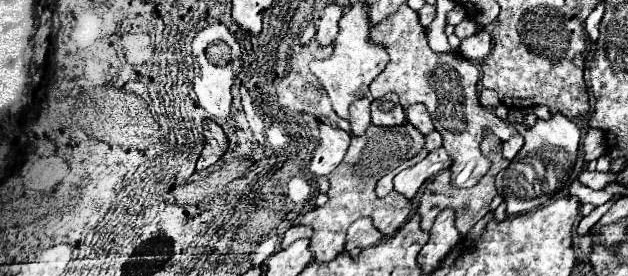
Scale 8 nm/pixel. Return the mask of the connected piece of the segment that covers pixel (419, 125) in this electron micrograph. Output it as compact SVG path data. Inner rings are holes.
M410 105L406 109L406 119L410 125L414 125L420 133L428 135L432 129L432 119L428 117L428 111L424 109L424 105Z

